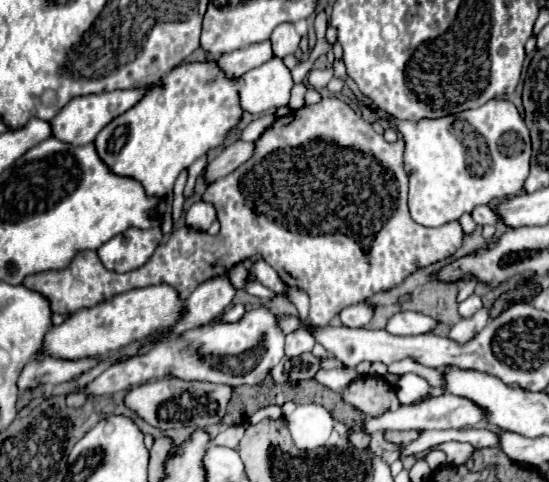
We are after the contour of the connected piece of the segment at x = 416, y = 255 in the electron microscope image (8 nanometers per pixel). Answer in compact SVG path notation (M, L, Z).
M334 96L322 98L318 104L292 110L278 118L254 142L252 158L248 158L228 176L208 184L202 198L216 208L216 216L220 220L220 232L216 236L182 226L172 232L166 244L156 248L144 266L132 272L118 274L106 270L96 250L88 250L80 252L66 270L32 274L26 276L22 284L28 290L42 294L50 302L50 310L54 314L72 314L80 308L90 308L92 304L108 300L114 294L156 284L168 284L176 288L178 296L184 300L198 284L214 276L222 276L222 272L228 272L246 258L260 254L288 286L300 288L308 294L310 322L316 326L328 326L328 322L346 306L362 302L380 290L388 290L400 284L412 272L452 256L462 244L462 226L458 222L428 228L416 224L410 218L406 206L408 176L404 172L402 154L402 138L390 144L384 140L384 136L374 132L372 124L358 116L344 100Z

